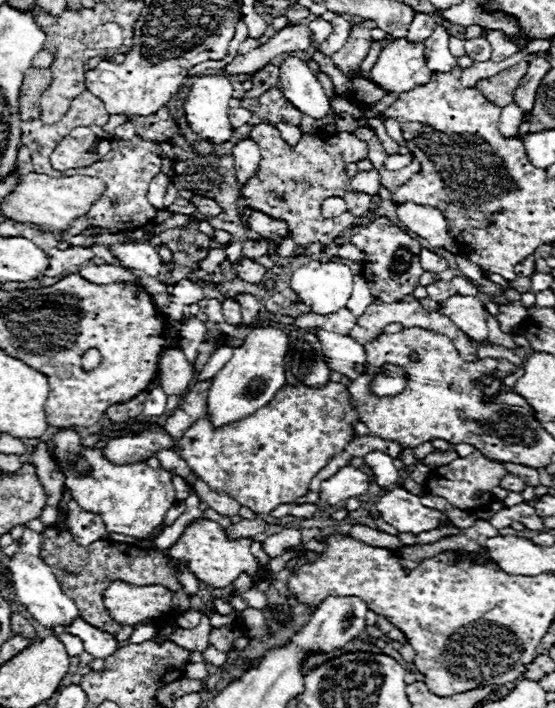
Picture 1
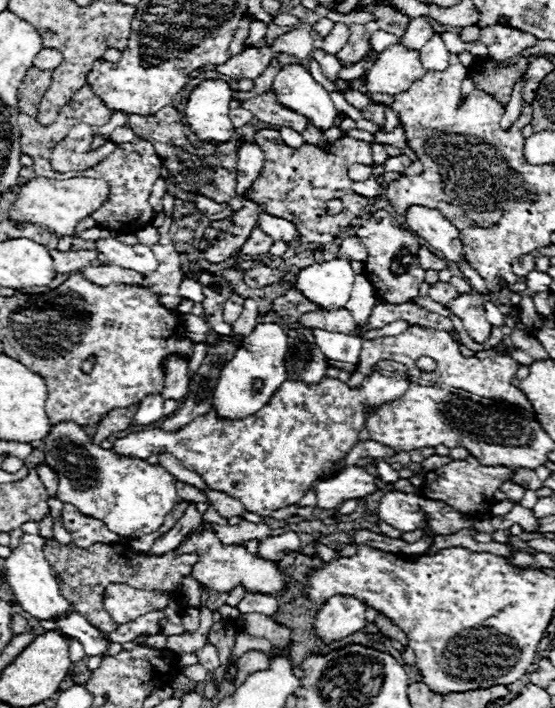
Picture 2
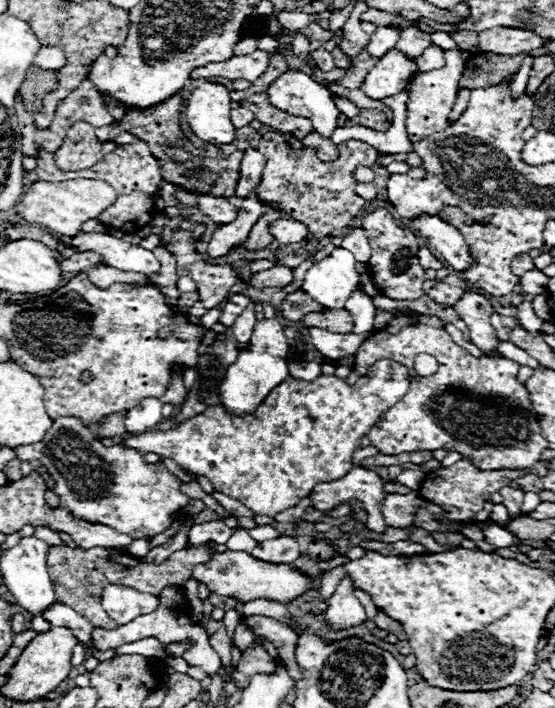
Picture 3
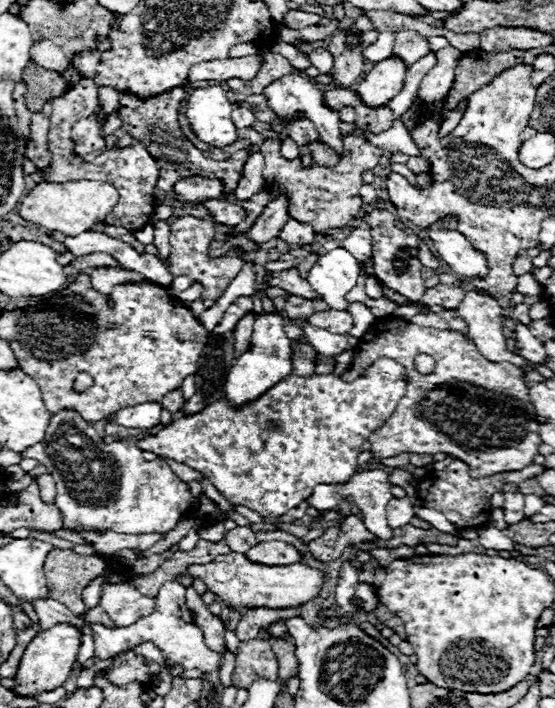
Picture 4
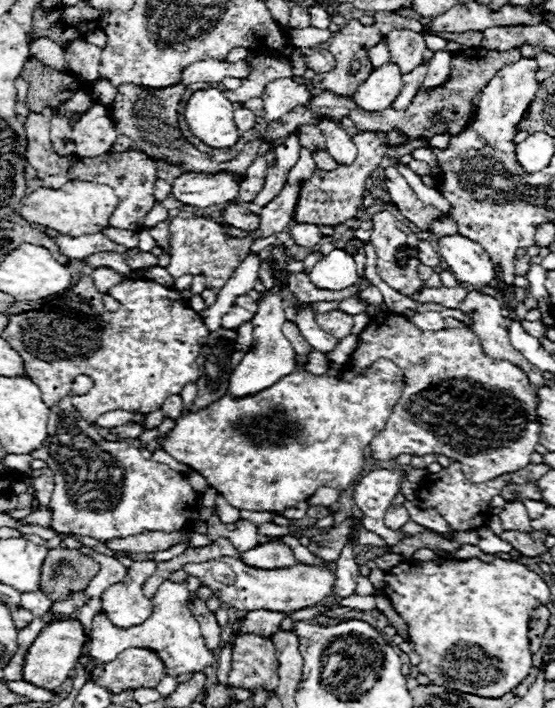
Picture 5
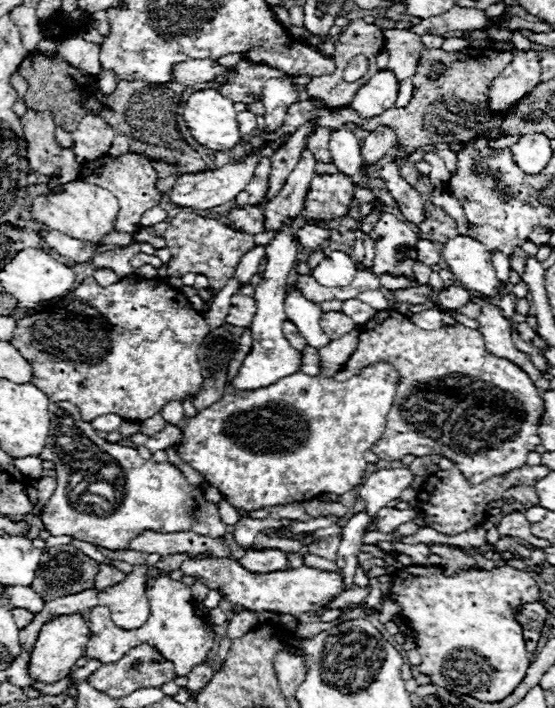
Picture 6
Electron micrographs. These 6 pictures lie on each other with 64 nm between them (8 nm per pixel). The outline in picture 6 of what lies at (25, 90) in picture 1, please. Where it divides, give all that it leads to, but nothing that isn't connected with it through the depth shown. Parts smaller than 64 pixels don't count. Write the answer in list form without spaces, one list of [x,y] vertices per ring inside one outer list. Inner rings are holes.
[[[30,52],[26,60],[22,60],[18,74],[26,78],[28,82],[28,94],[24,98],[26,106],[36,112],[50,110],[56,124],[62,126],[66,132],[74,132],[78,128],[78,122],[88,114],[98,114],[104,122],[108,122],[118,134],[124,134],[130,138],[130,152],[140,152],[142,156],[150,160],[160,160],[172,164],[170,168],[164,168],[162,178],[158,180],[158,190],[164,194],[174,186],[174,180],[188,172],[202,172],[206,170],[200,154],[192,150],[182,138],[176,128],[176,108],[180,102],[182,92],[186,86],[178,82],[170,84],[142,84],[142,82],[128,82],[120,80],[116,90],[112,94],[102,94],[102,90],[94,84],[94,76],[82,74],[78,68],[68,64],[60,54],[46,56],[36,52]]]

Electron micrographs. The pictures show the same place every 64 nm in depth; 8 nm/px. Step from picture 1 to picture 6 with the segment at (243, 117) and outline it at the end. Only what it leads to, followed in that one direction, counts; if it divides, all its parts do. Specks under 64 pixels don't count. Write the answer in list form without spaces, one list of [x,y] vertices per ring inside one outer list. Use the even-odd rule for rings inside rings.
[[[250,110],[240,112],[240,114],[238,114],[238,126],[240,126],[242,136],[246,136],[246,134],[254,132],[254,130],[258,128],[258,124],[256,124],[256,114],[252,114]]]

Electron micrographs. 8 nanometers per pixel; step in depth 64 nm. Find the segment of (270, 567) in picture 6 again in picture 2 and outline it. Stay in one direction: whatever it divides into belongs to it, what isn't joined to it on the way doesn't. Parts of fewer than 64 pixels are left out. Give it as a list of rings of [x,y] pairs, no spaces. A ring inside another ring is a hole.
[[[286,532],[286,534],[280,534],[280,536],[270,536],[270,538],[260,540],[258,556],[260,558],[266,558],[270,562],[278,562],[286,554],[298,552],[298,550],[300,550],[298,534],[296,532]]]

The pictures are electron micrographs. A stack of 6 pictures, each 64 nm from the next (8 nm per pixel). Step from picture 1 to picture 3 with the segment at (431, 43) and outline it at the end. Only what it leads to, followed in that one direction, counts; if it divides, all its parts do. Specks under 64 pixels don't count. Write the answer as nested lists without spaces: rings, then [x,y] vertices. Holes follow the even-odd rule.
[[[430,46],[426,48],[426,52],[422,56],[418,56],[416,64],[418,64],[418,72],[424,74],[424,72],[430,72],[434,68],[442,68],[444,66],[444,60],[442,60],[442,48],[436,48],[436,46]]]

